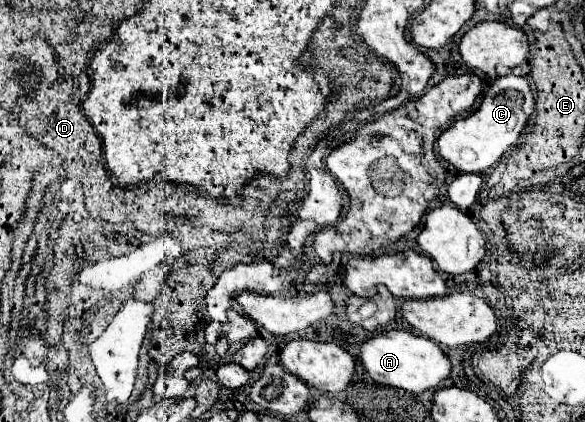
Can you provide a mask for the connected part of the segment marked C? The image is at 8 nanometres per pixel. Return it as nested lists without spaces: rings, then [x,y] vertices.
[[[504,66],[496,68],[496,72],[498,78],[486,88],[478,110],[462,120],[456,120],[436,140],[438,156],[460,172],[482,172],[496,164],[508,148],[516,146],[526,120],[534,112],[534,96],[528,82],[522,76],[514,76],[512,70]]]

